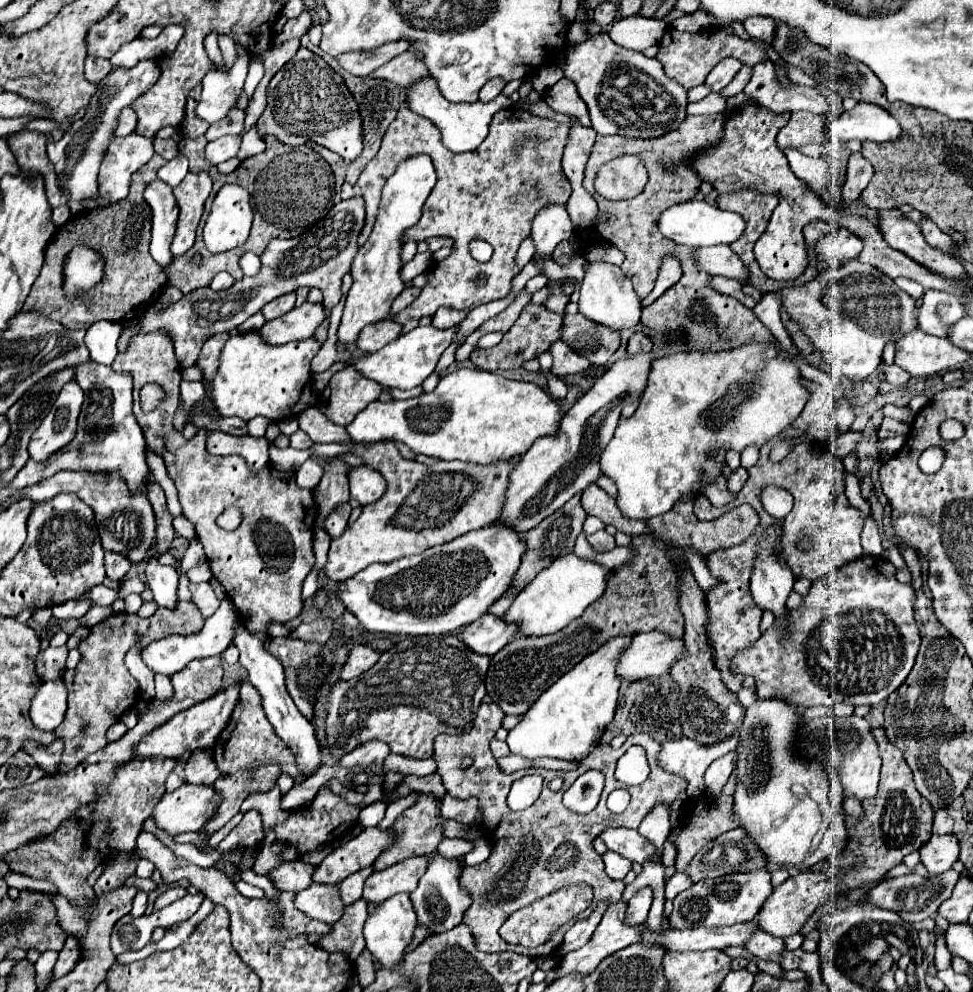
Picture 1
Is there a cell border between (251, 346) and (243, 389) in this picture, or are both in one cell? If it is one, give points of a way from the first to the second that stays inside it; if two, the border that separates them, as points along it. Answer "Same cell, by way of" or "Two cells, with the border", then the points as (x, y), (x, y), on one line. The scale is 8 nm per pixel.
Same cell, by way of (252, 372)

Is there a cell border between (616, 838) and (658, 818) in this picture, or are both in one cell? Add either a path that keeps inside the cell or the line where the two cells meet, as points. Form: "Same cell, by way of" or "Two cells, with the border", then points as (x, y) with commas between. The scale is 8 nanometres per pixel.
Two cells, with the border (638, 830), (639, 833), (643, 835), (643, 837), (646, 837), (648, 840), (650, 840), (650, 842), (655, 847), (661, 849)

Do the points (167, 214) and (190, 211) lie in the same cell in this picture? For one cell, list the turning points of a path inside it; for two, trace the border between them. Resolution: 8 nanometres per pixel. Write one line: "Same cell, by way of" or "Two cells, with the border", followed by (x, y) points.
Two cells, with the border (172, 188), (173, 195), (177, 200), (177, 205), (179, 206), (180, 211), (175, 236), (173, 237), (170, 246), (171, 253), (173, 253), (174, 257)

